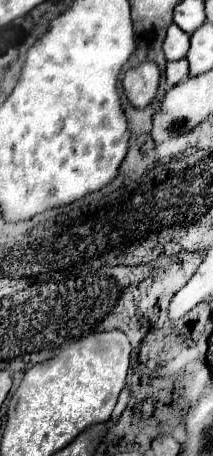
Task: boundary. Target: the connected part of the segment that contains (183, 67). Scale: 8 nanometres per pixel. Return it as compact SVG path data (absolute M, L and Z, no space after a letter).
M177 60L177 62L167 62L167 70L165 70L165 78L169 86L179 84L181 80L185 80L189 76L189 64L187 60Z

